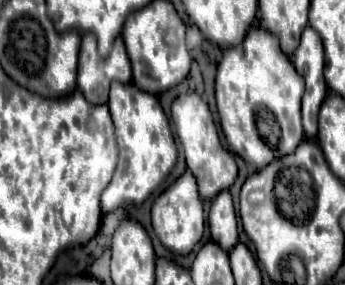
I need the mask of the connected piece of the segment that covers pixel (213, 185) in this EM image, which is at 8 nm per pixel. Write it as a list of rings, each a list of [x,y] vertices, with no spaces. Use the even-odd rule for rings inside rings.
[[[194,92],[180,94],[172,102],[172,120],[174,120],[174,126],[176,126],[176,134],[178,134],[178,138],[184,146],[186,164],[192,170],[192,174],[196,176],[200,198],[212,200],[220,190],[226,190],[234,184],[238,168],[236,168],[236,162],[234,162],[232,154],[226,152],[224,146],[220,144],[218,130],[216,130],[216,124],[212,120],[212,114],[210,114],[210,108],[208,108],[206,100],[198,94],[194,94]]]

